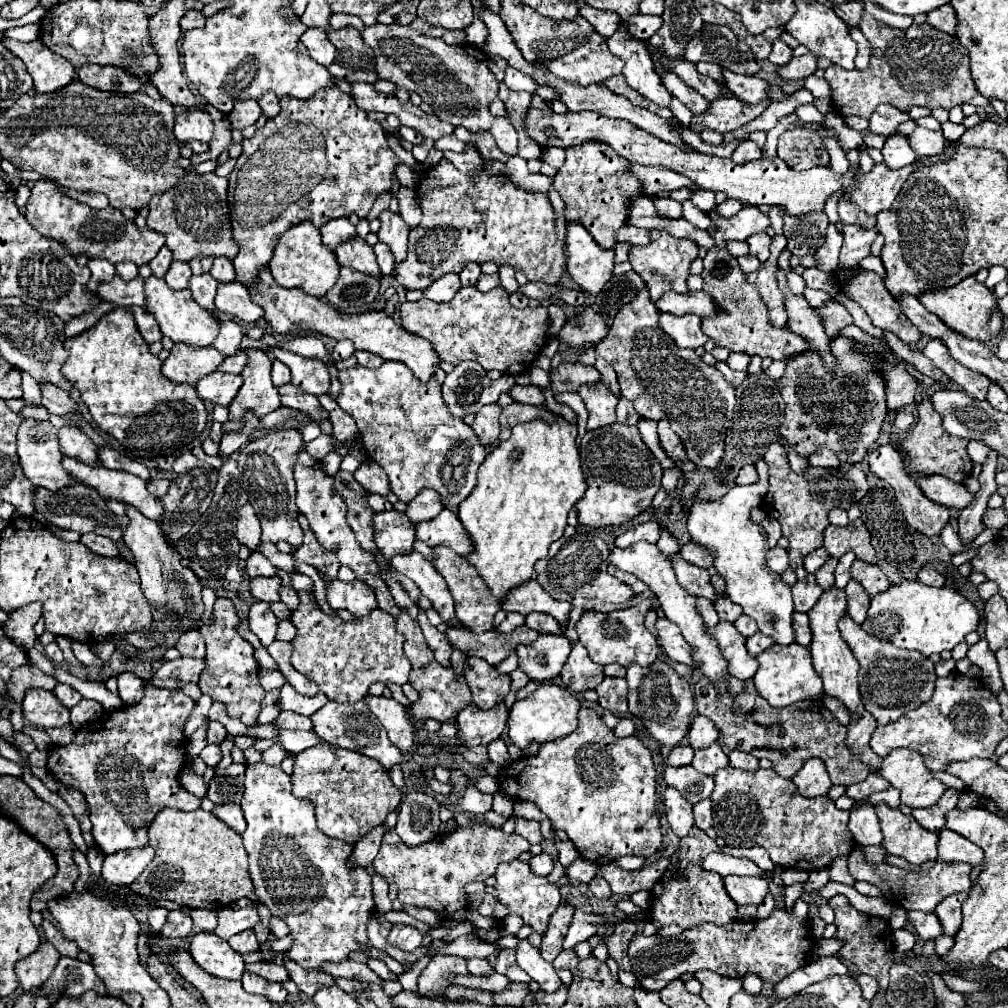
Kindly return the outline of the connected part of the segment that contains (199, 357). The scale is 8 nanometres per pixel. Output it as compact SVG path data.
M175 344L169 358L163 362L163 374L171 382L187 382L195 386L199 378L215 372L225 356L213 346L191 348L189 344Z

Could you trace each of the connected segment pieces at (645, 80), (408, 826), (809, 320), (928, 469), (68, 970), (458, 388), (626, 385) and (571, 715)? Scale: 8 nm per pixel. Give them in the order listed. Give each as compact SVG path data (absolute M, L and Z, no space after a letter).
M623 24L623 32L615 32L607 40L607 44L609 44L609 50L625 62L623 76L627 84L639 90L647 100L667 108L671 102L671 94L659 82L661 78L657 76L651 54L647 52L647 48L643 48L643 42L635 40L627 32L627 26Z
M421 790L407 792L401 802L395 826L401 840L407 846L417 846L433 840L439 834L439 826L443 824L439 820L439 808L441 804L433 796Z
M777 266L777 282L779 282L779 288L781 288L783 298L785 298L787 326L795 334L801 334L803 338L809 340L809 348L819 352L819 356L821 356L821 360L823 360L823 364L827 368L835 368L837 360L835 360L835 356L829 350L829 338L827 338L827 334L825 334L825 330L821 326L817 310L809 306L809 302L805 300L805 296L795 296L789 290L785 272L779 266Z
M925 398L923 402L917 404L915 426L899 444L903 444L903 452L907 452L907 460L903 460L903 468L905 468L907 476L911 476L911 478L941 474L945 478L951 478L953 482L963 482L973 470L973 462L967 454L969 442L963 438L957 438L957 436L951 436L943 430L941 416L935 412L929 398Z
M63 956L59 958L51 978L41 986L41 990L37 994L51 996L57 990L65 996L71 996L71 998L81 996L87 990L107 994L103 980L99 980L99 976L95 974L91 964L79 962L75 958L63 958Z
M459 362L443 382L443 400L453 416L465 418L497 402L511 386L515 386L513 378L511 382L493 382L477 362Z
M641 288L637 296L617 312L607 338L597 344L597 356L613 366L621 394L633 402L641 418L669 420L687 450L687 458L691 458L697 468L719 468L725 454L727 422L735 412L735 388L717 368L707 366L695 350L679 348L661 330L659 310L651 302L647 288Z
M541 684L533 694L513 704L509 712L509 722L507 722L509 740L511 744L523 750L531 742L543 744L547 740L567 736L577 726L577 712L579 712L579 700L573 696L573 692L567 692L567 688L561 688L557 684Z

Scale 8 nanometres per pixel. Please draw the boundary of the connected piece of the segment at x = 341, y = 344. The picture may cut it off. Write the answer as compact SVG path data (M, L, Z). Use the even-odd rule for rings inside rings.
M339 340L337 346L335 346L335 350L333 350L333 358L335 360L349 358L353 352L355 352L355 348L353 348L353 342L351 340Z

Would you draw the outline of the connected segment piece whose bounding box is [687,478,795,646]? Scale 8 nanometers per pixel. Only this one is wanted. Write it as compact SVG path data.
M759 478L755 484L735 486L721 500L715 502L697 502L689 510L687 530L691 534L691 542L697 542L715 552L715 568L719 576L725 578L727 598L743 608L747 616L751 616L759 630L771 636L777 644L787 646L795 642L791 616L793 616L793 598L791 588L783 584L777 572L771 572L765 564L765 554L769 550L767 534L761 526L751 524L749 512L753 506L763 502L767 492L767 478Z

